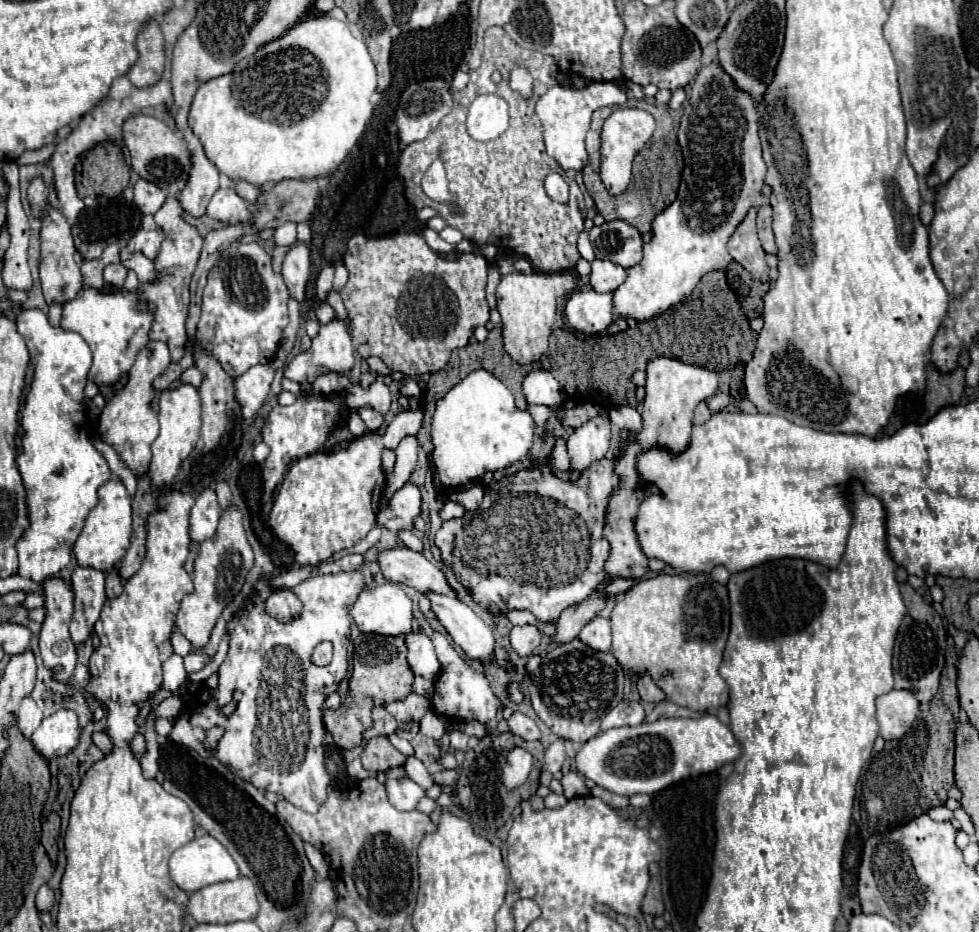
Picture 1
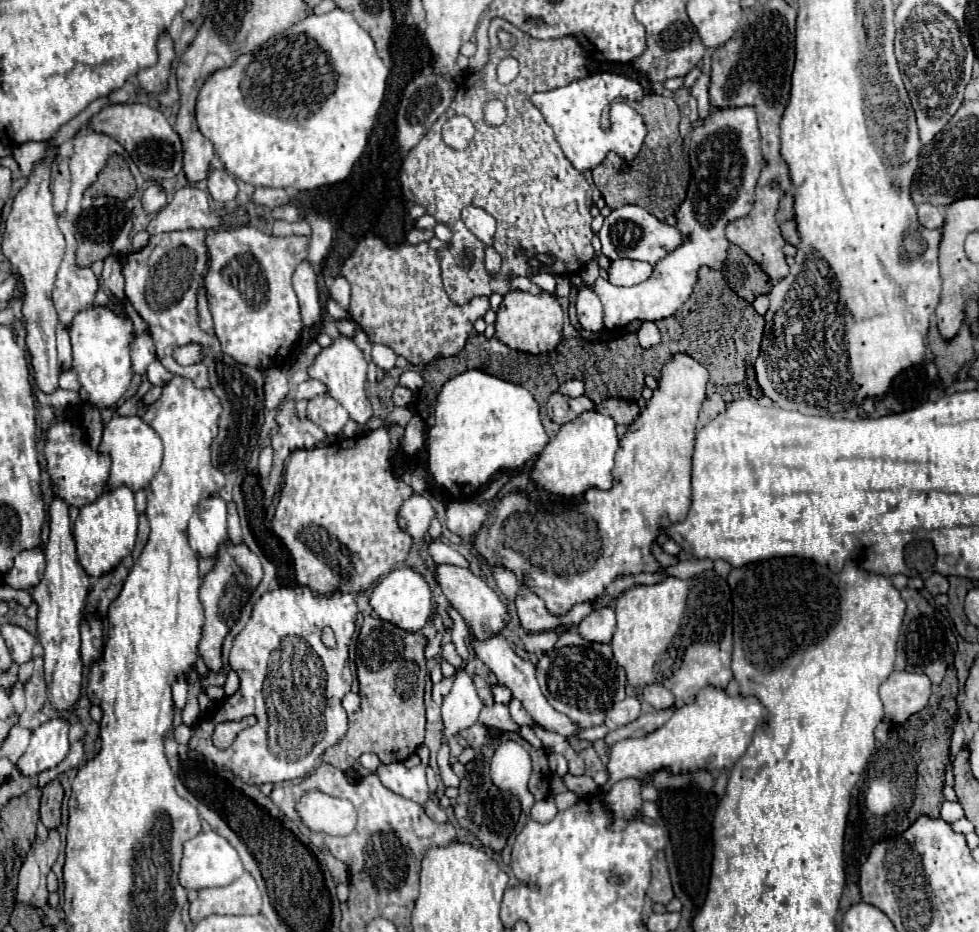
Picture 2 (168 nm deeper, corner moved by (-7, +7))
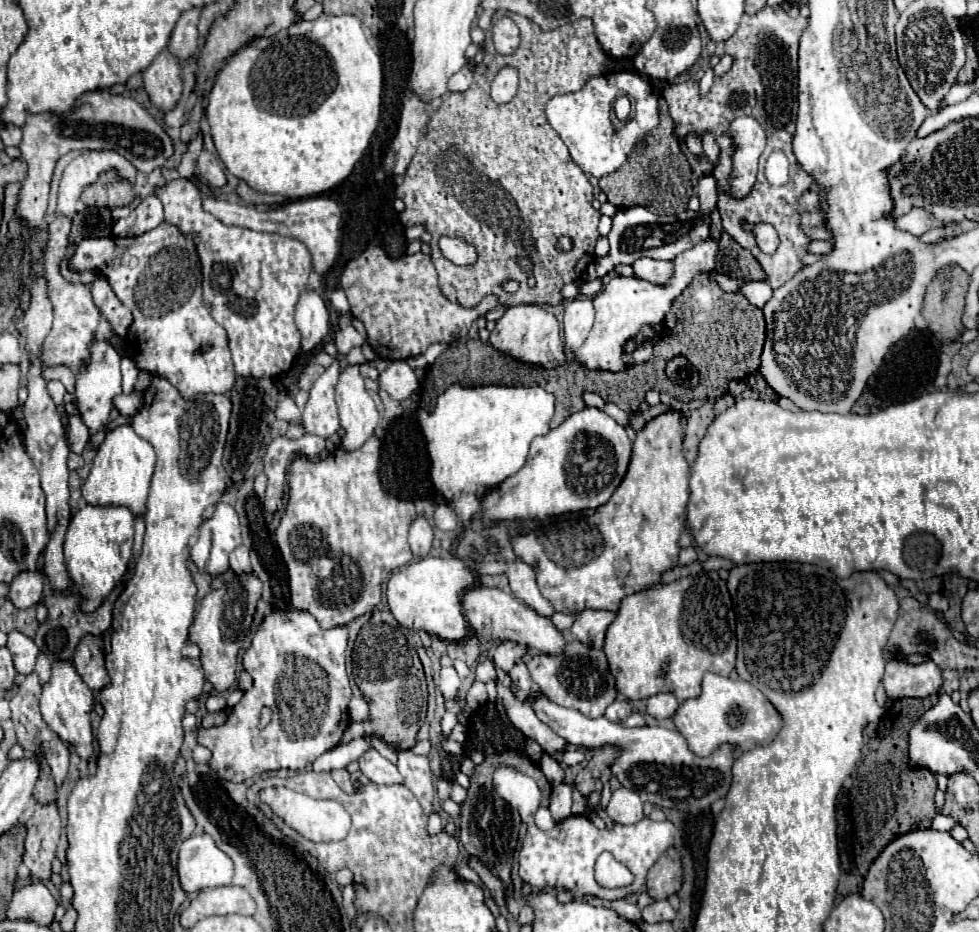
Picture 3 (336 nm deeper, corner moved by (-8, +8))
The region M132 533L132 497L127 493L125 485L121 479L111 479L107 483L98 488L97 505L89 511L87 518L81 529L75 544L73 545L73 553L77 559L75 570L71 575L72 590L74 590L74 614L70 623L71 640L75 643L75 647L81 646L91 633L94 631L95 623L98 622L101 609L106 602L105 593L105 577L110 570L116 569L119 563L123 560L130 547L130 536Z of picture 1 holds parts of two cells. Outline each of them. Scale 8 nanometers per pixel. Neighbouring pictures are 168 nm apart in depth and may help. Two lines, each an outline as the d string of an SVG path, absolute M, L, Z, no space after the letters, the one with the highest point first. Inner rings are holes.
M111 479L98 488L97 505L89 511L75 544L73 553L78 566L95 568L100 572L116 569L130 547L132 533L132 497L121 479Z
M76 566L71 575L74 590L74 614L70 623L71 640L81 646L94 631L106 602L106 573L95 568Z

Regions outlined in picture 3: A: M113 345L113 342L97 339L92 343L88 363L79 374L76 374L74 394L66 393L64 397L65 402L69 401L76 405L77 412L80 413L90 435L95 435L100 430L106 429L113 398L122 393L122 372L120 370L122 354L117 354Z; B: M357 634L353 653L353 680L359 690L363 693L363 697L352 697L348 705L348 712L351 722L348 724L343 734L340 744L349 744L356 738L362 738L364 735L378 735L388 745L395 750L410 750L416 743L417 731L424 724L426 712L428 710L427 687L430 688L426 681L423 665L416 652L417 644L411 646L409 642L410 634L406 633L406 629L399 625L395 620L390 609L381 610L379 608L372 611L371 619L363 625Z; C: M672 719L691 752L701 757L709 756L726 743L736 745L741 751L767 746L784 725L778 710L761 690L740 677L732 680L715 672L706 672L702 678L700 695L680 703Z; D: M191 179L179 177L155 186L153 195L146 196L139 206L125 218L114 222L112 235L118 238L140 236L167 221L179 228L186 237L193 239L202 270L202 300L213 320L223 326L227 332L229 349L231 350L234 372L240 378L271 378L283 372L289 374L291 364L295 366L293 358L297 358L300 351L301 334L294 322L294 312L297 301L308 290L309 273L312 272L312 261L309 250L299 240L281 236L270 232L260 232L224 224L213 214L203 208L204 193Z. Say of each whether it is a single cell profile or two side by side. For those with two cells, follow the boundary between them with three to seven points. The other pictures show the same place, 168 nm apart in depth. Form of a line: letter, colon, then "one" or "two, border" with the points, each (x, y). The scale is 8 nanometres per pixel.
A: one
B: two, border (363, 696), (369, 708), (369, 718), (365, 722), (351, 722)
C: one
D: two, border (153, 195), (161, 203), (165, 220)

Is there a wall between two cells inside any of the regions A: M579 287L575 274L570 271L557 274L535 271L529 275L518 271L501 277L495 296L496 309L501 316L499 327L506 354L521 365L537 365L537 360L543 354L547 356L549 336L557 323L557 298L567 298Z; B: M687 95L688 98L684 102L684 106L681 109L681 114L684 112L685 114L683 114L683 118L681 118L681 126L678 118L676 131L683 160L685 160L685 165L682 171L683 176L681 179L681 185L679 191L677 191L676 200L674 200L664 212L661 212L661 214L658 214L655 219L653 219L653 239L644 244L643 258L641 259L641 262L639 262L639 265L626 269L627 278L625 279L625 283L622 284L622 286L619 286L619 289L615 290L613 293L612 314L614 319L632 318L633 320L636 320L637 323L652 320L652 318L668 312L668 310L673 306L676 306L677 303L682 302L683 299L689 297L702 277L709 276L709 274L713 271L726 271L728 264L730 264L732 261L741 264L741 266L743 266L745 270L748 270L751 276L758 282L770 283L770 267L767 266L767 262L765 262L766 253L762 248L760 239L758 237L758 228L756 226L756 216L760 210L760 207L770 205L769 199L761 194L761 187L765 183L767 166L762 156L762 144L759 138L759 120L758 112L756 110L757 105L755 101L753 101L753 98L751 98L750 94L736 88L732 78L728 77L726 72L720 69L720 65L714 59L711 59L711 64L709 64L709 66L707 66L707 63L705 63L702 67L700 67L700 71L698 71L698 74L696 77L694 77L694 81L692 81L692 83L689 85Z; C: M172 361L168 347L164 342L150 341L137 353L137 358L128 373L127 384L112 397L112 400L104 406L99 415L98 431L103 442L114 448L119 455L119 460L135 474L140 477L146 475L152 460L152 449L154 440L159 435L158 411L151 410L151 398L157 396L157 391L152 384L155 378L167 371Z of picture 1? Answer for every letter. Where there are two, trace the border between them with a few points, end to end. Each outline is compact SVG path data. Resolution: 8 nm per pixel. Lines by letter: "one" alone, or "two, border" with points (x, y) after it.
A: one
B: two, border (759, 207), (753, 206), (728, 237), (726, 250), (732, 260)
C: one

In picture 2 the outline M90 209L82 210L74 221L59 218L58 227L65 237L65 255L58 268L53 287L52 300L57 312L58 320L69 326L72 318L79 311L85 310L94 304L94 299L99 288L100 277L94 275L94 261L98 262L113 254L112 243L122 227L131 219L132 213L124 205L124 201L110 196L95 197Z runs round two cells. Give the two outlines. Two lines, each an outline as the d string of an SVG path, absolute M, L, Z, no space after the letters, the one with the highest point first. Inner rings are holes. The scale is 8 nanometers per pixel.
M110 196L95 197L90 209L82 210L78 218L74 220L75 236L78 242L76 251L76 264L82 267L94 267L94 261L98 262L113 254L112 243L122 227L131 219L132 213L124 205L124 201Z
M59 218L57 224L61 233L63 233L65 237L65 255L63 256L63 261L61 261L60 268L58 268L57 271L52 300L54 302L59 322L69 326L72 322L72 318L74 318L79 311L85 310L85 308L94 304L94 299L100 284L100 277L98 273L96 273L96 275L92 273L92 270L95 270L94 267L82 267L76 264L78 242L75 236L74 221Z

